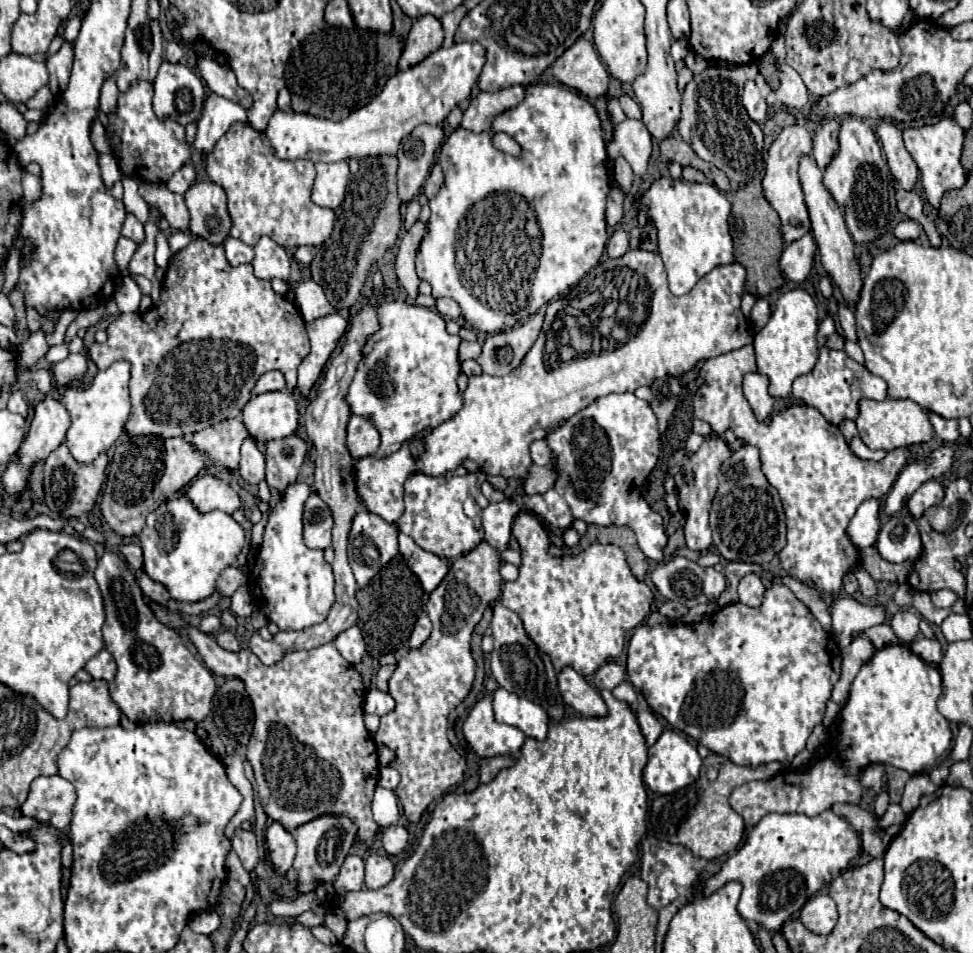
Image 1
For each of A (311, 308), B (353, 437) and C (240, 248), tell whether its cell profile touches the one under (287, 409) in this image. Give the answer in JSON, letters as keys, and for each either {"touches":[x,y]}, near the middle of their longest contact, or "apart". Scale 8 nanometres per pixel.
{"A":"apart","B":"apart","C":"apart"}

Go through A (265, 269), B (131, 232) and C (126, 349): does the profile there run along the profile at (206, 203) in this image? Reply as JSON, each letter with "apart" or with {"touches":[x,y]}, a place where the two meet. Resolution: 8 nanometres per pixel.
{"A":"apart","B":"apart","C":{"touches":[207,240]}}

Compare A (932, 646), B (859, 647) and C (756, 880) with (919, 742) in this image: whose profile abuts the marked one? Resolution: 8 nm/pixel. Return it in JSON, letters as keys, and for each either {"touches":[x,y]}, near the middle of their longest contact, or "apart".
{"A":{"touches":[921,658]},"B":{"touches":[856,676]},"C":{"touches":[789,812]}}

